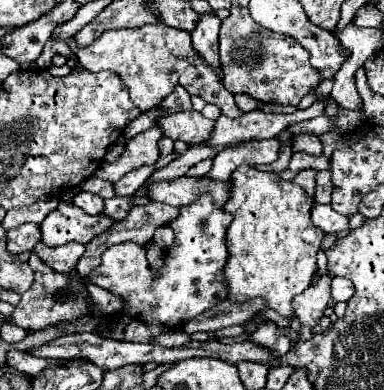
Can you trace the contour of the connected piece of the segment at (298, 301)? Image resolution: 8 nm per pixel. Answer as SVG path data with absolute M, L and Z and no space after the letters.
M332 274L322 276L316 284L312 284L306 292L298 294L292 300L292 308L300 320L300 340L306 340L312 336L312 326L318 324L318 320L324 316L324 310L330 302L330 282Z

